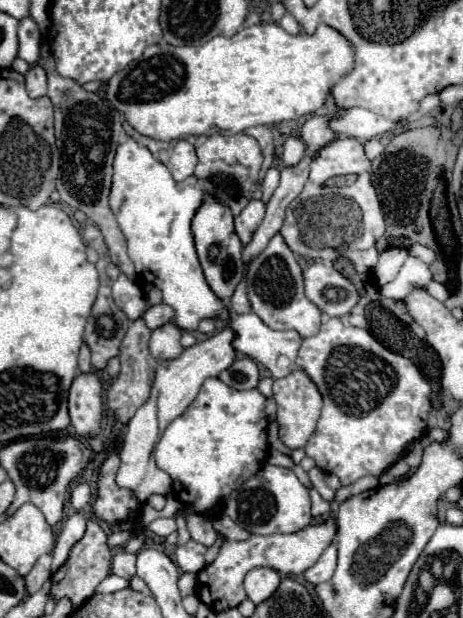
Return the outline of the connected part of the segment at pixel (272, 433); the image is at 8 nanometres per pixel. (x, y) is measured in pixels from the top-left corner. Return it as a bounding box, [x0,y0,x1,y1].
[269,422,291,456]

